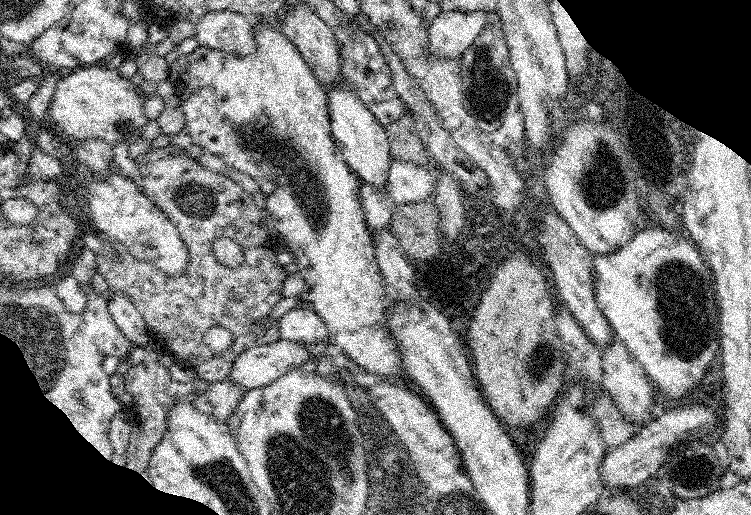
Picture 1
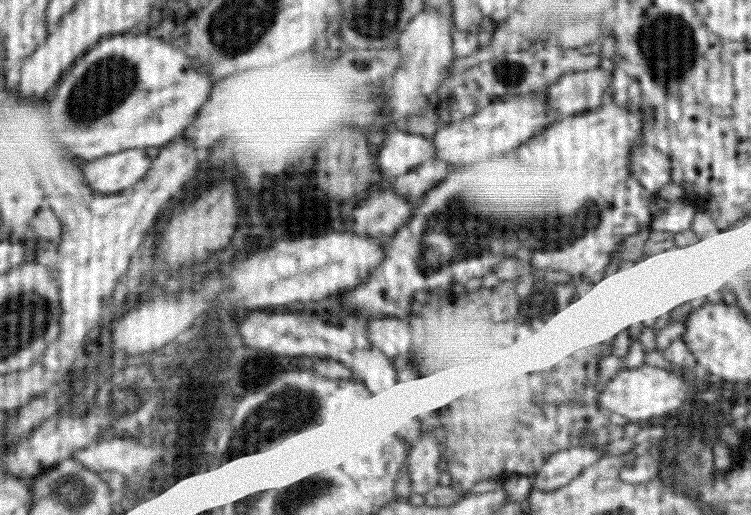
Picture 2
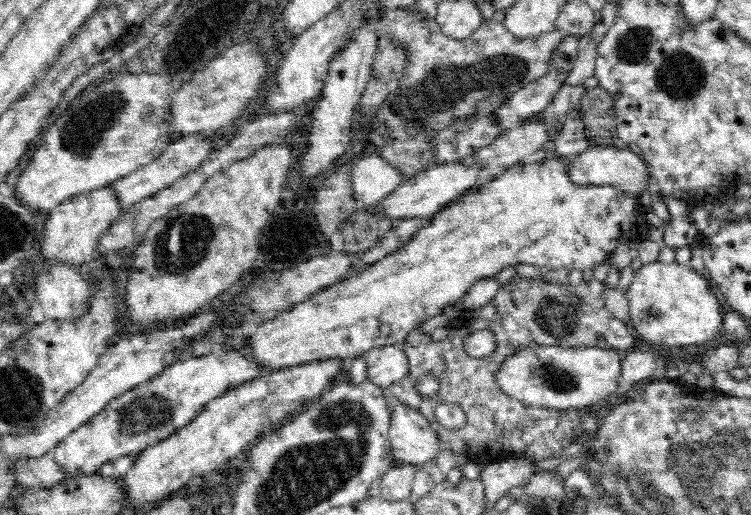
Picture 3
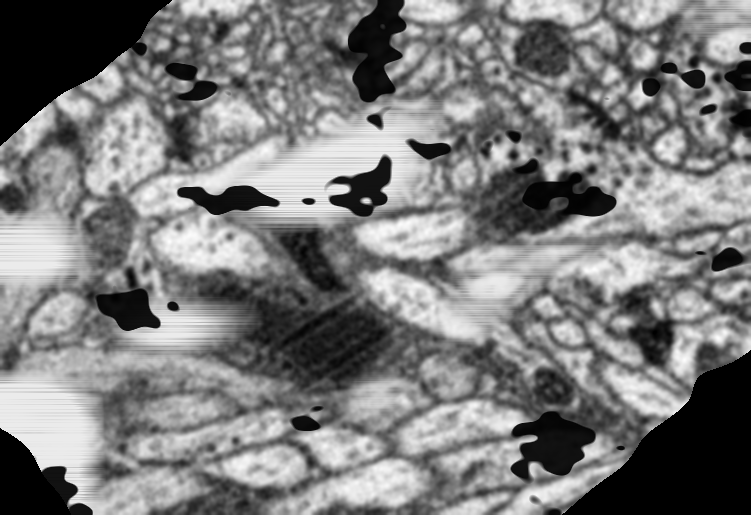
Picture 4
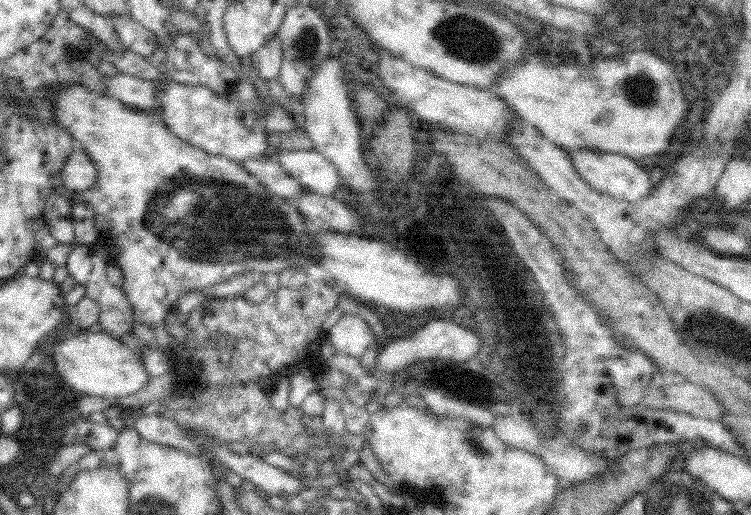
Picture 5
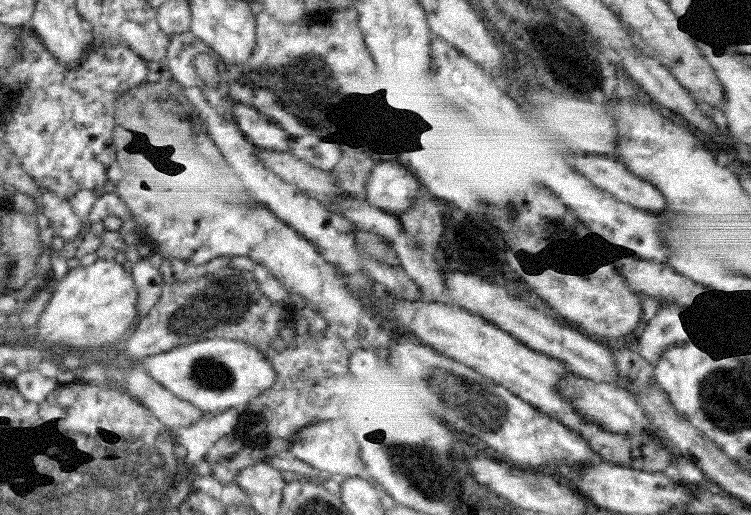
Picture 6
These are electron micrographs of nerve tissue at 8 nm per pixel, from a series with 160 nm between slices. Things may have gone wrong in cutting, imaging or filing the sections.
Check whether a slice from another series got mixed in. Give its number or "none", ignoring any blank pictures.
none

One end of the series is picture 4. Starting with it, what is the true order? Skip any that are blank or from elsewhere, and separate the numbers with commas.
4, 5, 2, 1, 3, 6

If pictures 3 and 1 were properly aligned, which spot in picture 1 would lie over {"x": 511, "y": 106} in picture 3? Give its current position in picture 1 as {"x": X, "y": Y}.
{"x": 360, "y": 55}

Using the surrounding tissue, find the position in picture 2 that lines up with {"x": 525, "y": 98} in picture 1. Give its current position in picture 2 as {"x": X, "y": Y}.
{"x": 338, "y": 9}

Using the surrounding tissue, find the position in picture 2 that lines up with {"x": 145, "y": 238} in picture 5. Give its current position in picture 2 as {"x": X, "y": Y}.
{"x": 599, "y": 226}

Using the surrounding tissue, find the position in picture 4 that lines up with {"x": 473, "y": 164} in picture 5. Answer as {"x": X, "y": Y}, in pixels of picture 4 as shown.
{"x": 351, "y": 391}

